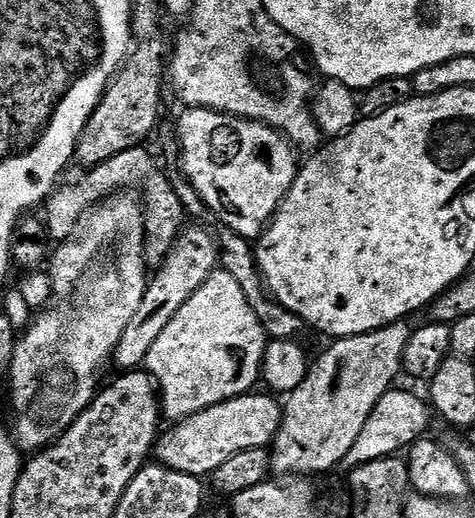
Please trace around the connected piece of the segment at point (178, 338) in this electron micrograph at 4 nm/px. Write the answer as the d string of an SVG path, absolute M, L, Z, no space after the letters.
M217 268L166 323L144 360L156 383L163 416L172 423L184 421L198 411L253 392L262 377L269 340L234 275Z

